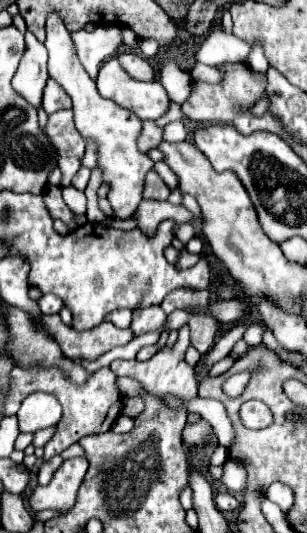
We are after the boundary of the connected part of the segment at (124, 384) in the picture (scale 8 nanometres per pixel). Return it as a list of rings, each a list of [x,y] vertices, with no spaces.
[[[118,378],[118,386],[120,386],[122,394],[126,394],[126,396],[144,396],[146,394],[142,390],[140,382],[136,382],[134,378]]]

